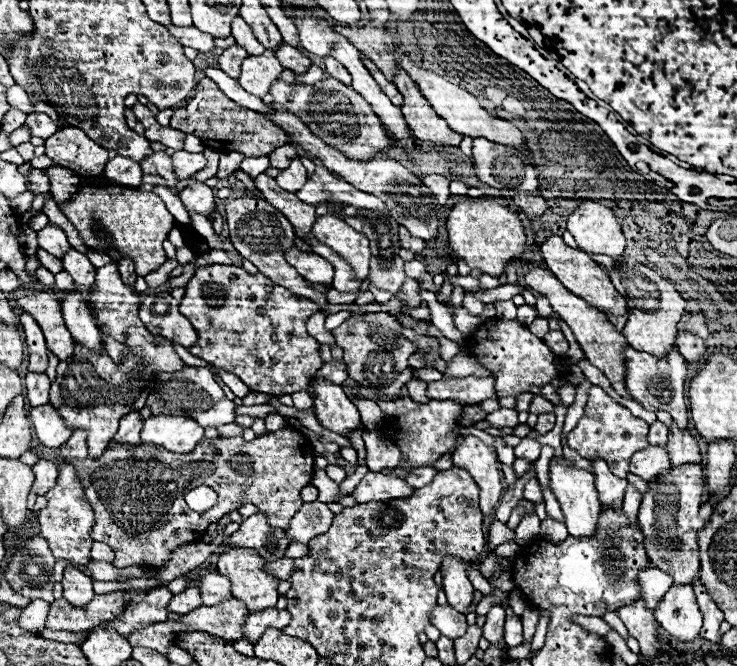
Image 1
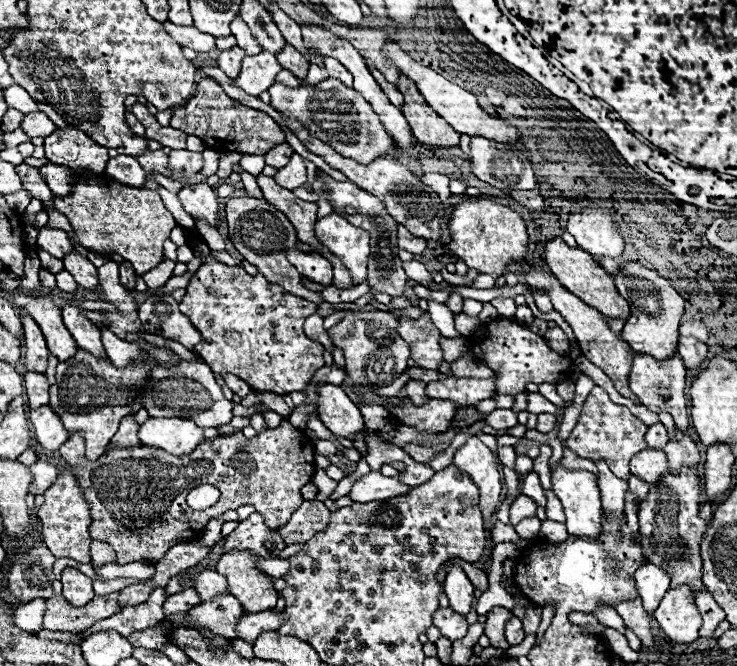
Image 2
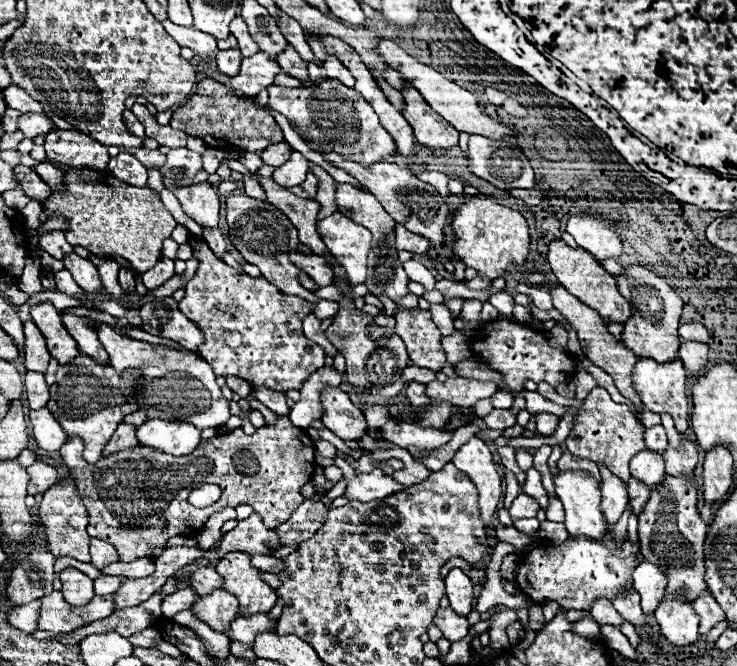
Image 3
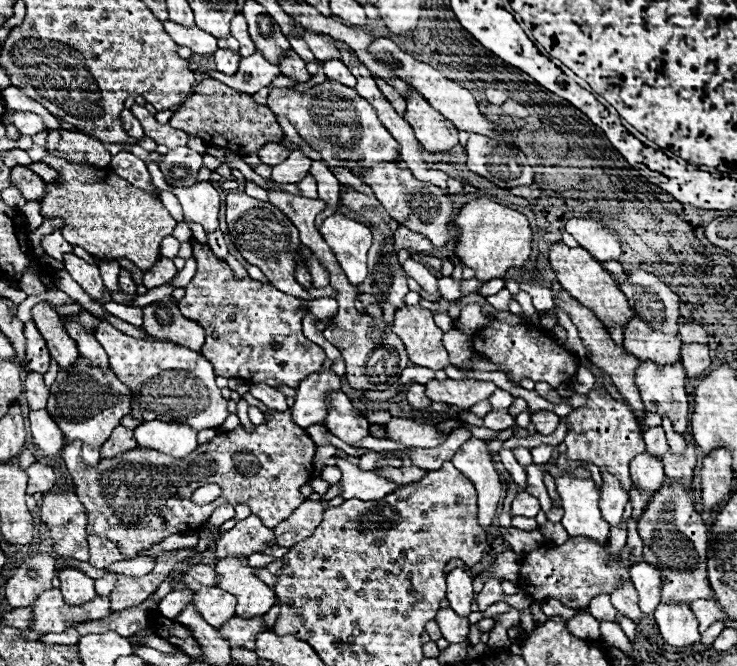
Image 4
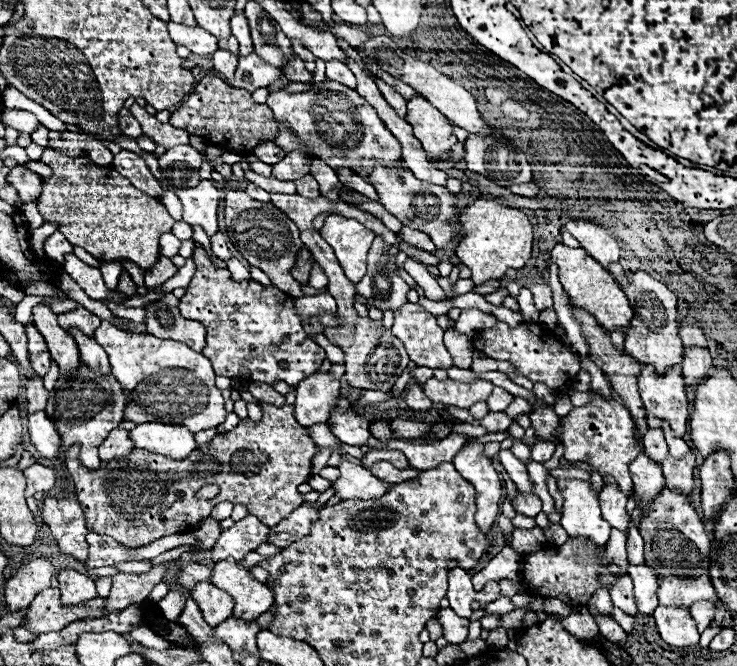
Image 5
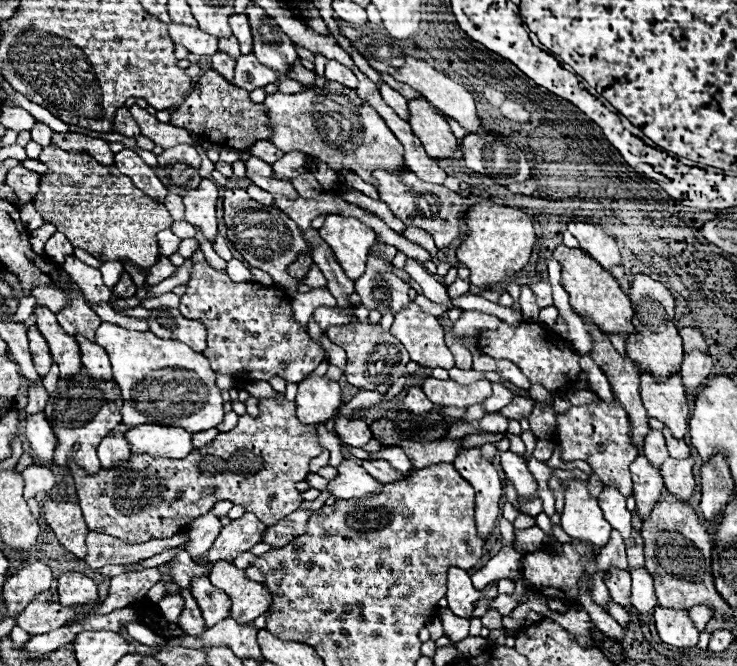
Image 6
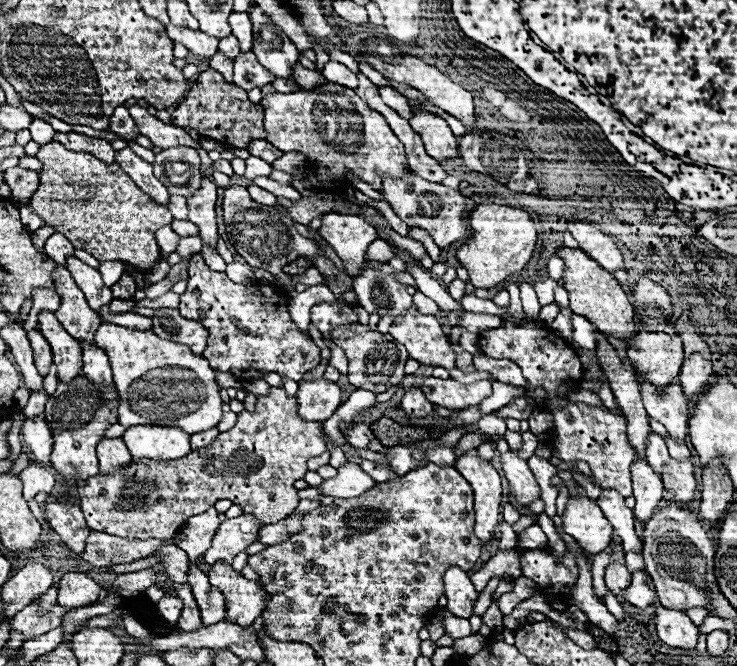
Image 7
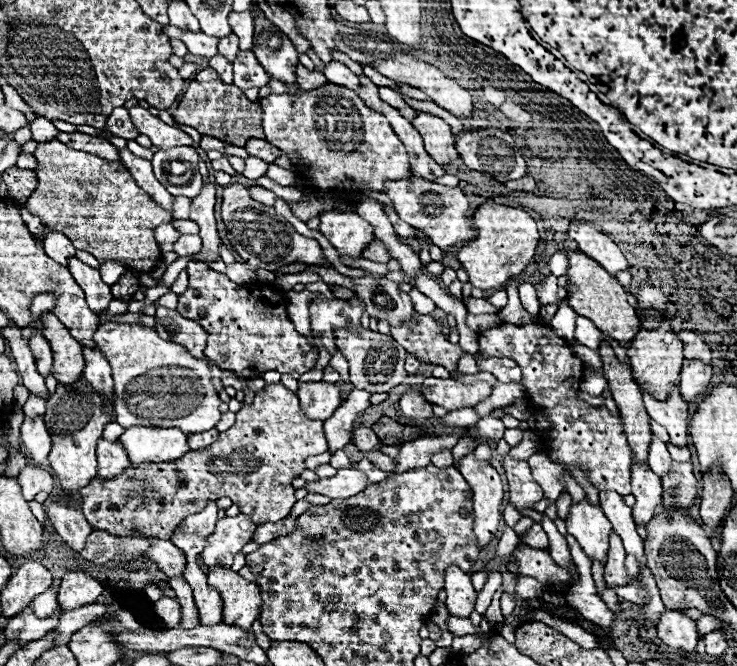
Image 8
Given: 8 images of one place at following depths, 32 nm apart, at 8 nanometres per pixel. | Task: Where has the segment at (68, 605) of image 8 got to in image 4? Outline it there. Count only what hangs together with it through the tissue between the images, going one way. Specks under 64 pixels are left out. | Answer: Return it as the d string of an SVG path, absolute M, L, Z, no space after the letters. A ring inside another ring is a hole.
M64 568L58 572L60 578L60 590L64 596L64 602L70 606L80 606L86 604L88 600L96 598L94 590L94 580L82 574L80 570L74 568Z

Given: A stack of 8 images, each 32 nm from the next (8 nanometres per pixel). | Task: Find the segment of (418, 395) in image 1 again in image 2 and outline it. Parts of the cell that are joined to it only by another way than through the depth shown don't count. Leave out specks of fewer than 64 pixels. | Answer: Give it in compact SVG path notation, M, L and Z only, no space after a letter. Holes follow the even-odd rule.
M410 380L406 384L406 392L408 392L408 398L412 400L412 404L416 406L422 406L428 402L428 396L424 396L424 390L426 390L426 384L424 382L418 382L418 380Z

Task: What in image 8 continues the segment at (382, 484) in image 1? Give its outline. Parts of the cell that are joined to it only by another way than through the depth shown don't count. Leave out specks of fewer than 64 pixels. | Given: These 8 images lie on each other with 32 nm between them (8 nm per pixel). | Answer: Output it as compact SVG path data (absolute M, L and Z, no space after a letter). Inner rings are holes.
M340 468L336 476L332 478L320 478L316 482L306 482L308 492L316 492L322 496L328 496L332 500L336 498L348 498L356 496L356 492L362 492L370 482L362 472L356 468Z

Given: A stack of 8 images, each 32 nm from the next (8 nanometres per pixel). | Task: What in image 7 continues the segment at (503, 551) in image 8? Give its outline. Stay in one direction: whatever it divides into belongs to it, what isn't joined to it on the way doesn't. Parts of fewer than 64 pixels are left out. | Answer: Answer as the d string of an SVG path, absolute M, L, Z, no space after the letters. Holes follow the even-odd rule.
M502 522L500 524L500 532L502 532L502 538L500 538L499 551L508 552L508 550L514 550L516 548L516 542L518 542L518 536L512 530L512 526L506 524L506 522Z

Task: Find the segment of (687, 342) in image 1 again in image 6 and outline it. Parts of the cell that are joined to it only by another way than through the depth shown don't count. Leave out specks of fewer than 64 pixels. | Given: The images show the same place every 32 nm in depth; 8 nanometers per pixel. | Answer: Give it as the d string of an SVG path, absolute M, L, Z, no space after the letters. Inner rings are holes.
M690 352L684 356L680 378L688 394L694 394L700 390L700 386L710 378L712 374L712 358L704 352Z

